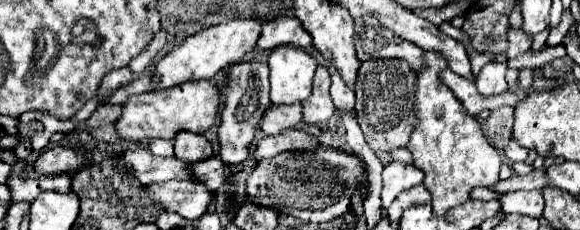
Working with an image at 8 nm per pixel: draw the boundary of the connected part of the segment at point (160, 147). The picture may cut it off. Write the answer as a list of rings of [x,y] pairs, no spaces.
[[[150,140],[148,148],[158,156],[174,156],[172,140]]]

